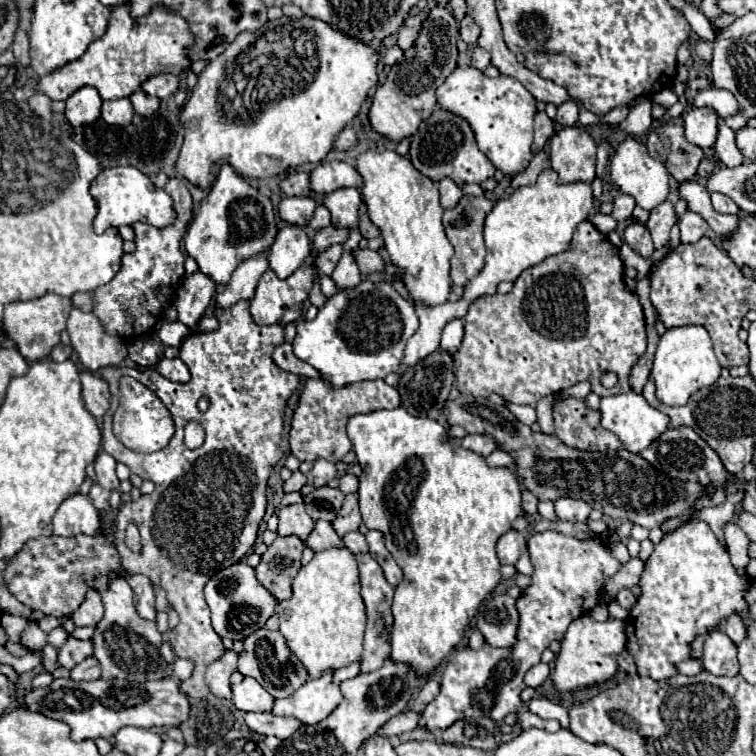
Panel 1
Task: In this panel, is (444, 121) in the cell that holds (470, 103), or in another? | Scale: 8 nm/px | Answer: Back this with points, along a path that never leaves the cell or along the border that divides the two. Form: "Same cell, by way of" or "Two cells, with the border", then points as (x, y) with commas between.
Two cells, with the border (437, 105), (440, 105), (444, 110), (455, 112), (470, 123), (478, 143), (478, 148), (488, 156), (497, 169)

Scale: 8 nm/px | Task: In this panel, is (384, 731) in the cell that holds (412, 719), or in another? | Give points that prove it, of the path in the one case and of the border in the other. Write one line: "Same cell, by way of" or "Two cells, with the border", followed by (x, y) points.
Same cell, by way of (398, 724)

